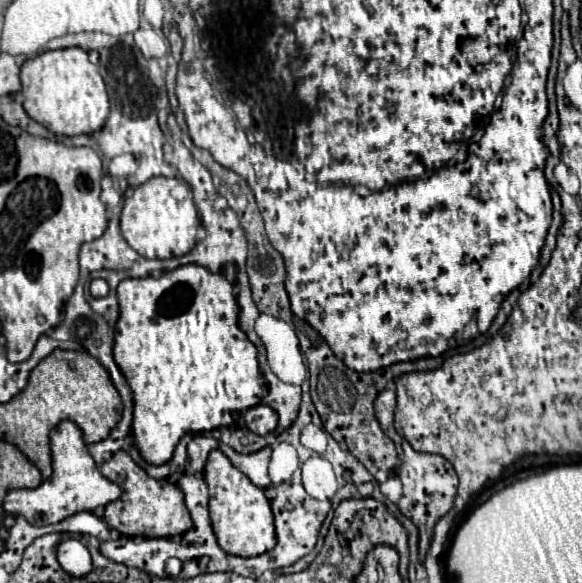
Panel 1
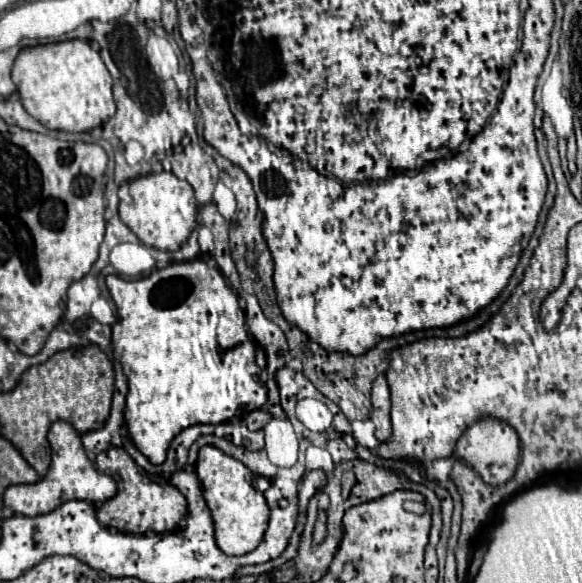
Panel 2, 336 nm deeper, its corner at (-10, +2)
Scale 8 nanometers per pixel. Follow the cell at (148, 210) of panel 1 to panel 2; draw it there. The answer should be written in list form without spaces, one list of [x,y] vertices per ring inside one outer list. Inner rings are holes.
[[[151,173],[129,183],[133,203],[119,203],[121,221],[149,247],[177,251],[191,235],[197,223],[197,203],[193,187],[173,173]]]

